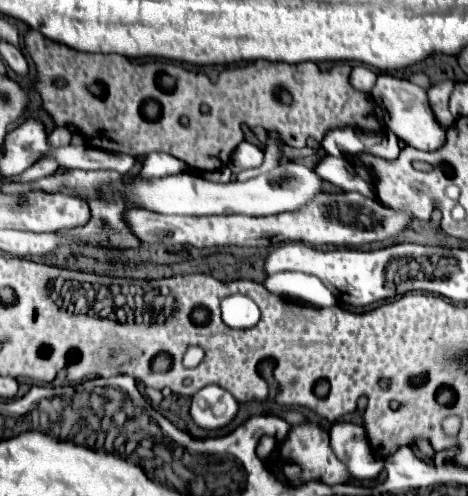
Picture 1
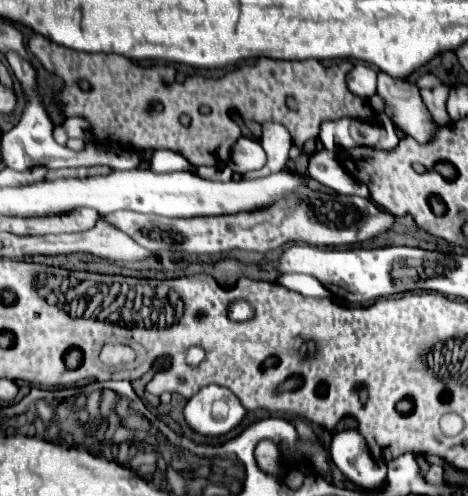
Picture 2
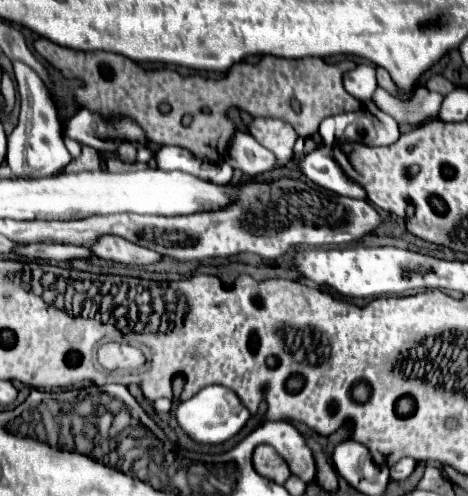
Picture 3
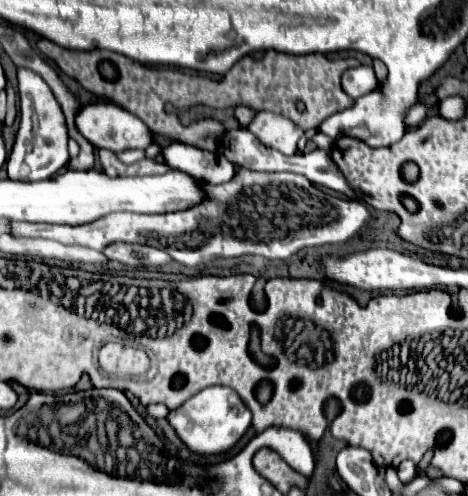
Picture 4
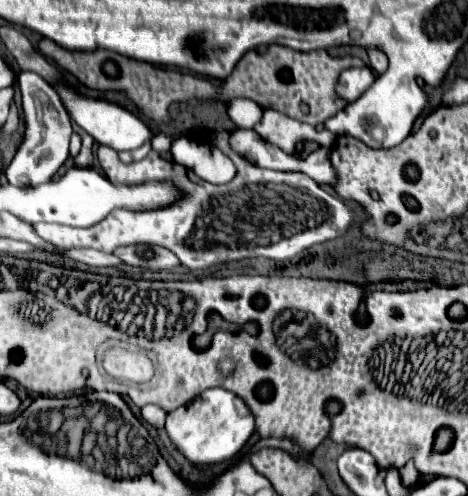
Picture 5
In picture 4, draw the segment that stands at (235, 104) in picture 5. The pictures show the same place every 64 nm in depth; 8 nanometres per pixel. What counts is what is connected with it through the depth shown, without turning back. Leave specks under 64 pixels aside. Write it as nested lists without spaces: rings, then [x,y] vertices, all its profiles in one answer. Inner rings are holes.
[[[236,106],[234,108],[234,116],[236,116],[236,120],[240,122],[242,128],[248,128],[250,122],[254,120],[254,116],[256,116],[256,110],[250,108],[250,106]]]

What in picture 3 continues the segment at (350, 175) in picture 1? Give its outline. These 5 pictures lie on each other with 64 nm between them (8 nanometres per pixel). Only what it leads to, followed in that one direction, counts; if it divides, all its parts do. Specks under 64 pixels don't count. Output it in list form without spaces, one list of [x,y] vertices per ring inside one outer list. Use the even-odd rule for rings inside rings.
[[[320,146],[314,152],[300,158],[296,166],[308,180],[326,190],[350,198],[366,198],[366,192],[354,180],[348,180],[348,176],[344,176],[342,168],[336,164],[332,156],[332,150],[326,146]]]

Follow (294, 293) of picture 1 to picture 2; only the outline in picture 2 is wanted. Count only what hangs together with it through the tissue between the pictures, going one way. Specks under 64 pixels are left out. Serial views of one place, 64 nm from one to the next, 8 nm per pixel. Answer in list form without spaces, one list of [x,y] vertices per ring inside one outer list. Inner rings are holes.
[[[282,274],[278,280],[278,284],[284,284],[304,296],[316,296],[316,298],[330,298],[330,292],[312,276],[304,276],[304,274]]]

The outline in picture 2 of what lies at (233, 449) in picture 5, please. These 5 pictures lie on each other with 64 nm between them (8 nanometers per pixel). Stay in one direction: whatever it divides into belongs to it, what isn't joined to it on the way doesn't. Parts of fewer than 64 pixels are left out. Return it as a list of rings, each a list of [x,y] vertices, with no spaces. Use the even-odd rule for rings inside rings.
[[[210,384],[194,394],[184,406],[186,424],[200,436],[224,436],[246,416],[240,400],[222,386]]]

